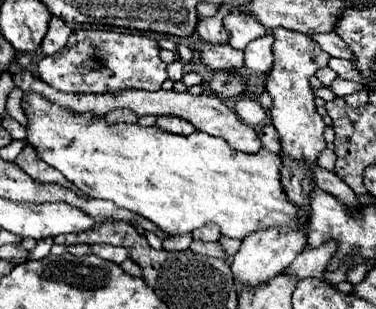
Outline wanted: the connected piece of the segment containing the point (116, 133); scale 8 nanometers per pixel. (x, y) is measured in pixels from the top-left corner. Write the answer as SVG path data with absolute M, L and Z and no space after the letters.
M36 92L24 94L22 110L28 118L26 142L48 166L60 170L68 182L72 182L86 196L112 200L114 204L152 220L170 236L188 234L208 222L218 224L224 236L240 240L268 226L298 226L298 210L286 200L280 184L280 156L266 148L262 148L258 154L246 154L230 148L222 138L198 130L190 136L178 136L156 126L146 128L140 124L108 124L104 116L64 110L54 102L46 102L44 94Z

